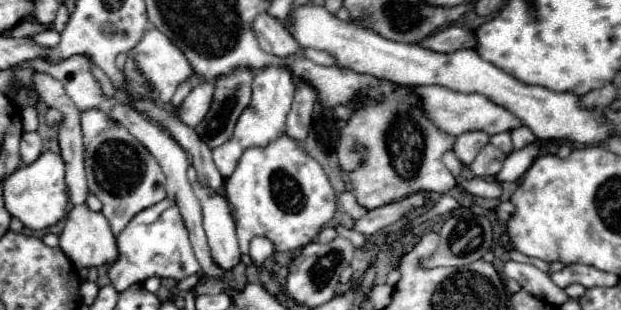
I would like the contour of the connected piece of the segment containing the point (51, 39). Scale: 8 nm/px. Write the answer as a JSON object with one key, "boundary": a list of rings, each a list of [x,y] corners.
{"boundary":[[[44,30],[32,36],[32,40],[36,44],[40,44],[42,48],[56,48],[56,44],[60,42],[60,34],[56,30]]]}

